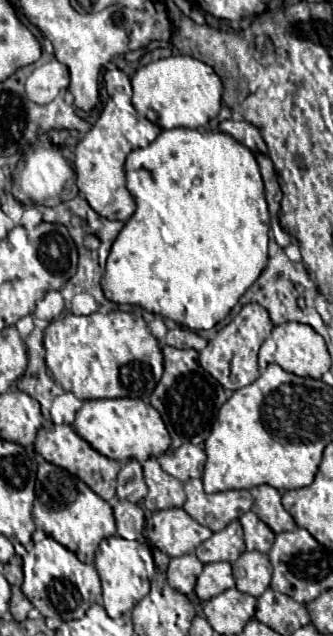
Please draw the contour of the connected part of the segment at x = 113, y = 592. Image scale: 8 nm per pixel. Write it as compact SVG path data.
M118 535L106 537L100 543L94 565L96 565L96 571L102 581L104 609L114 619L128 613L150 591L150 582L156 573L151 547L145 542L122 539Z

